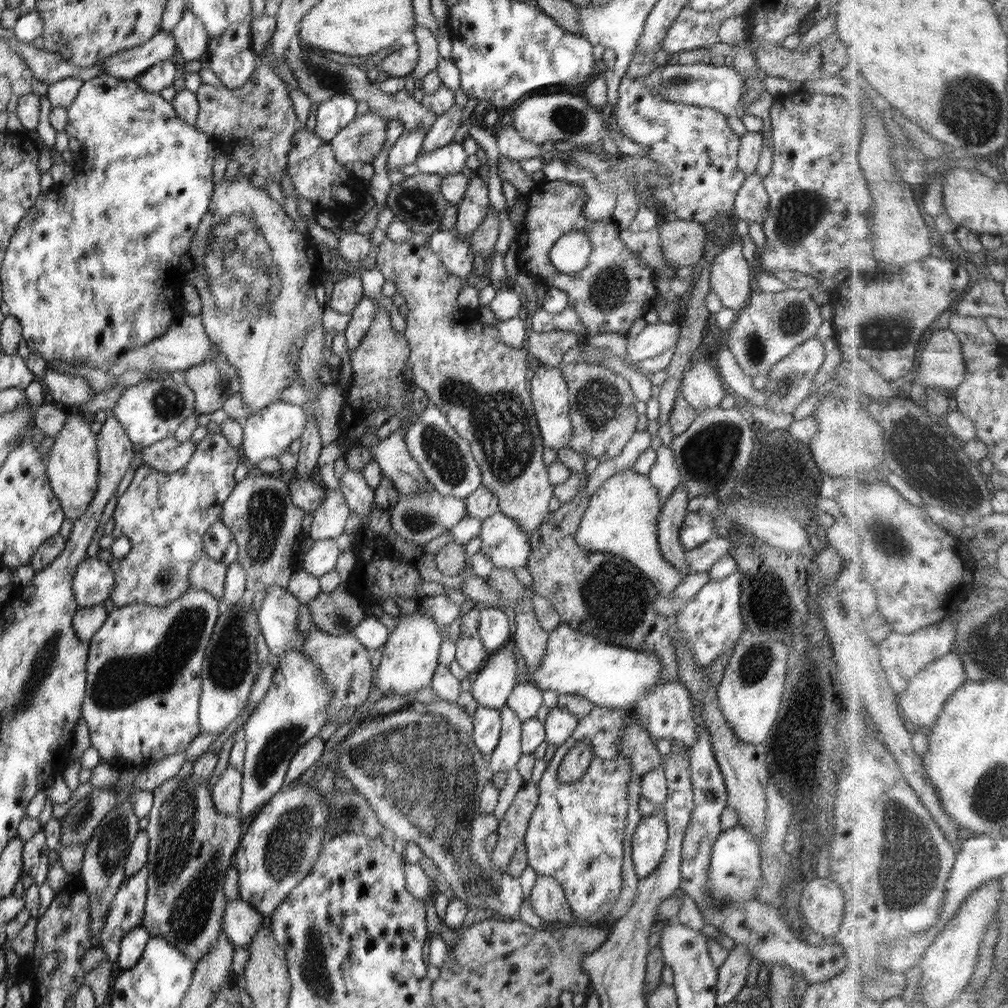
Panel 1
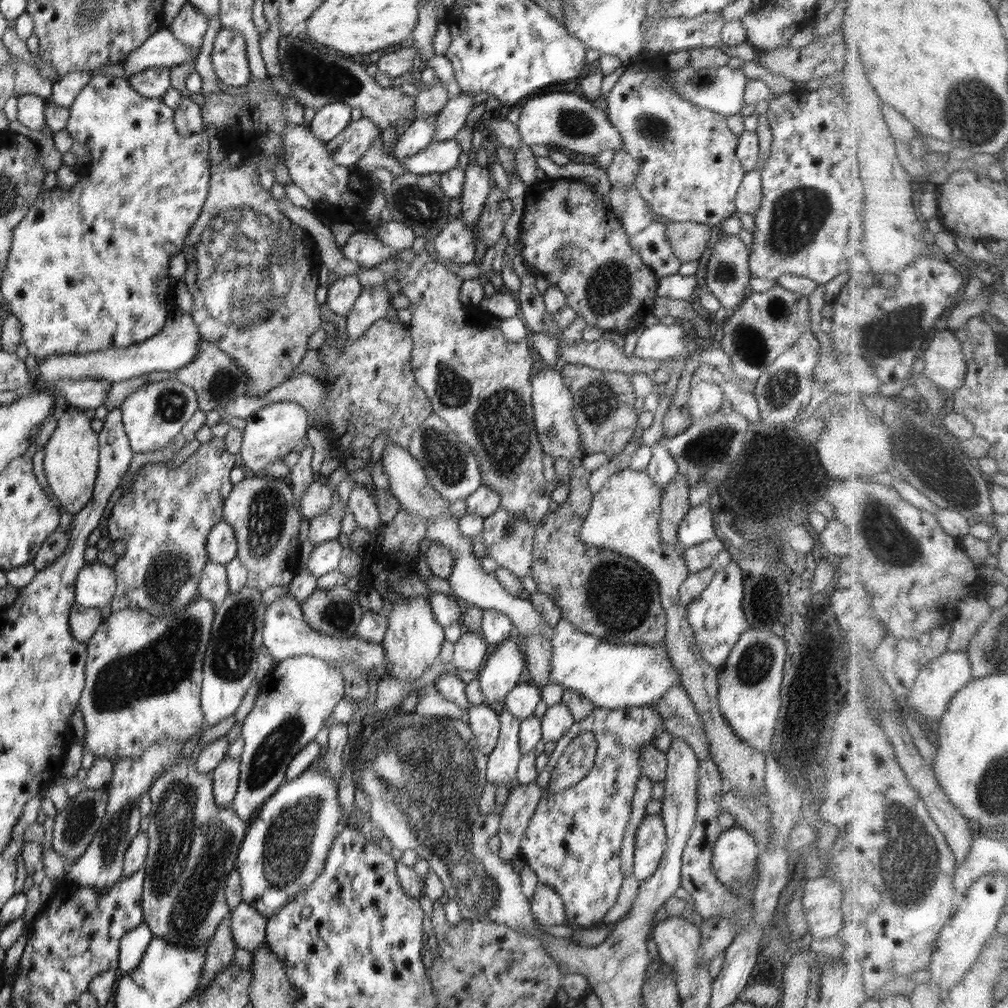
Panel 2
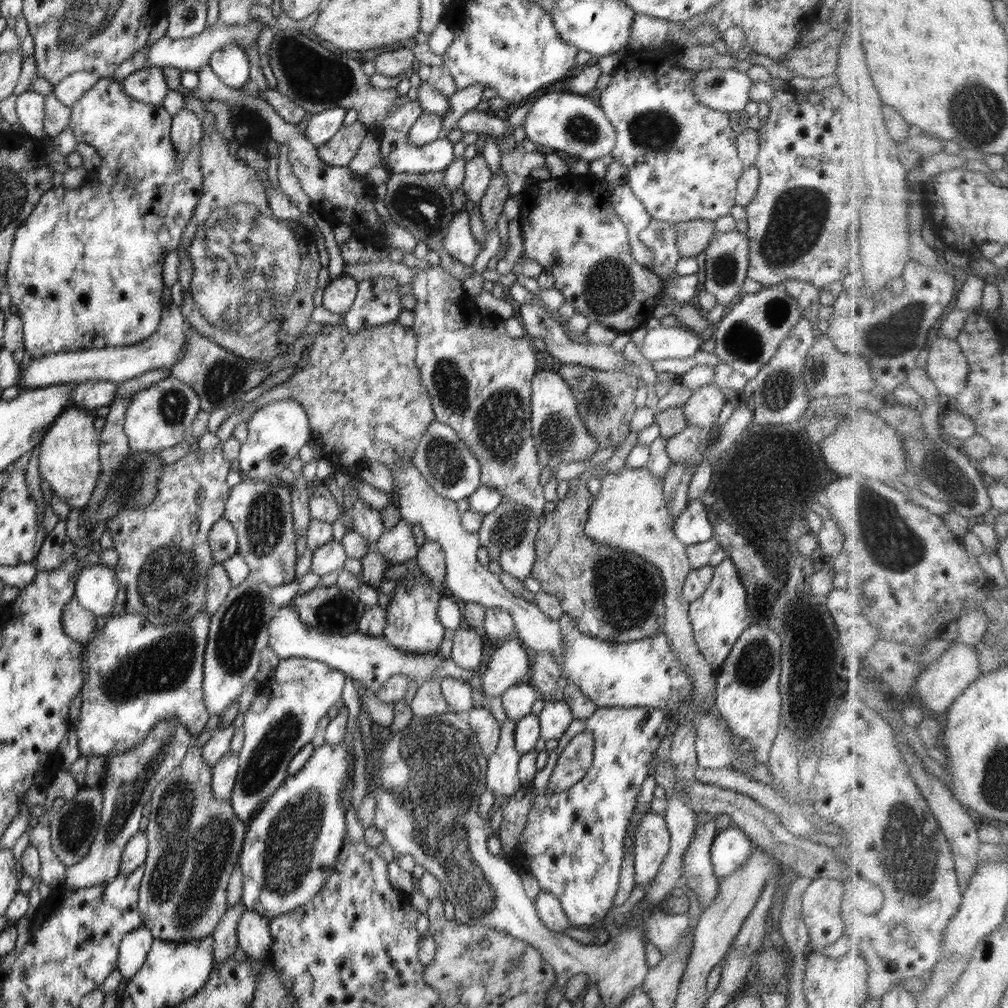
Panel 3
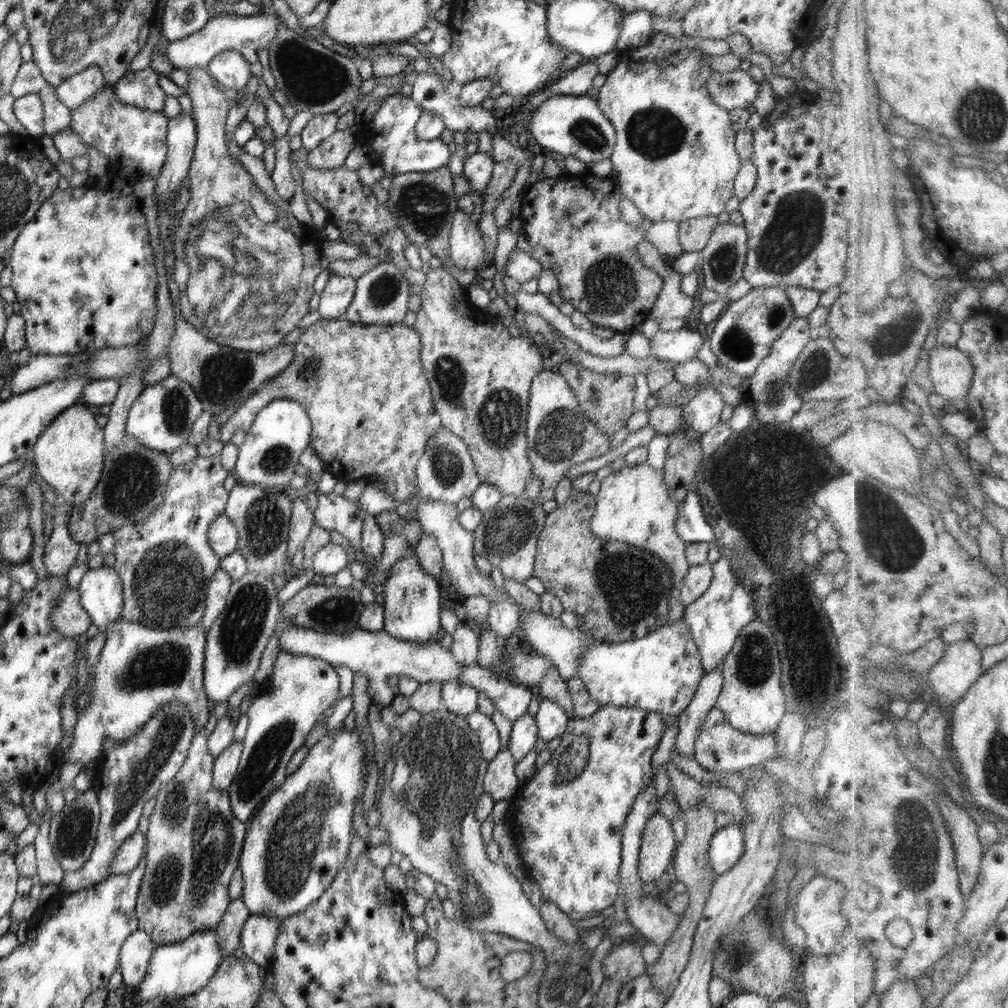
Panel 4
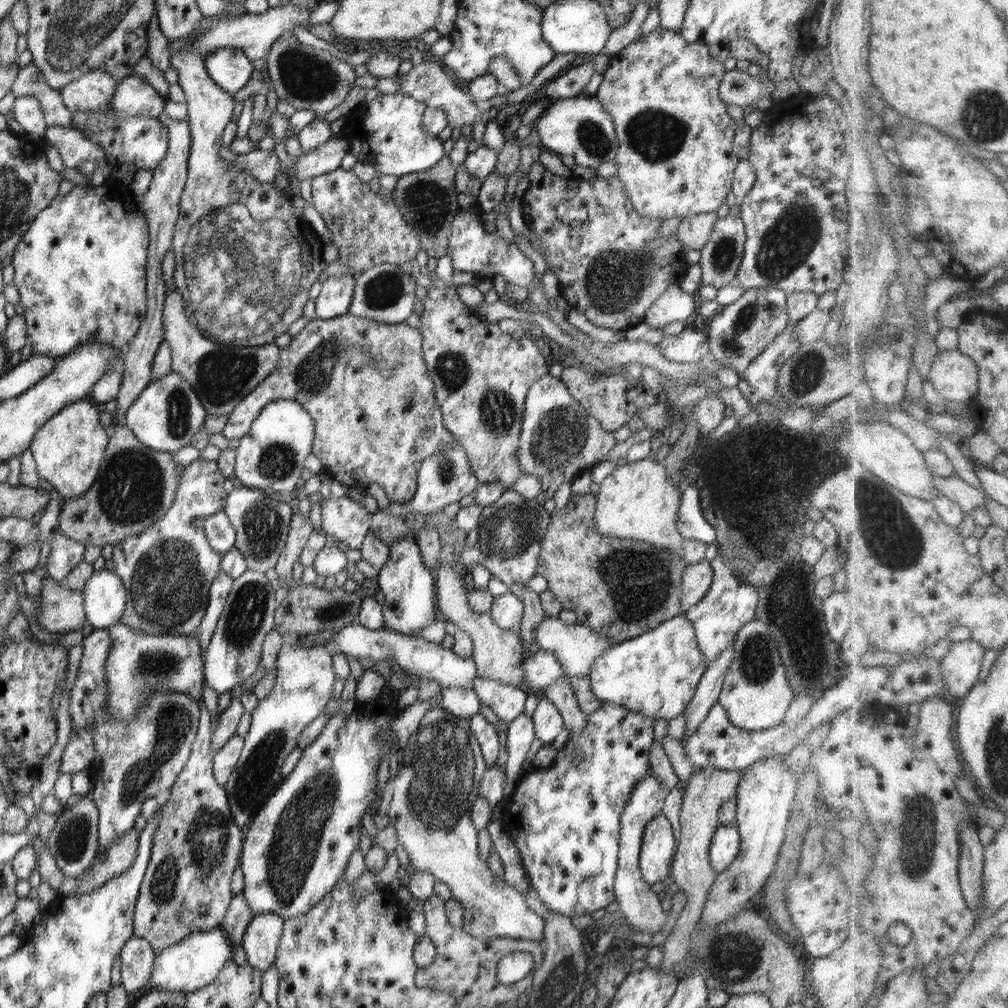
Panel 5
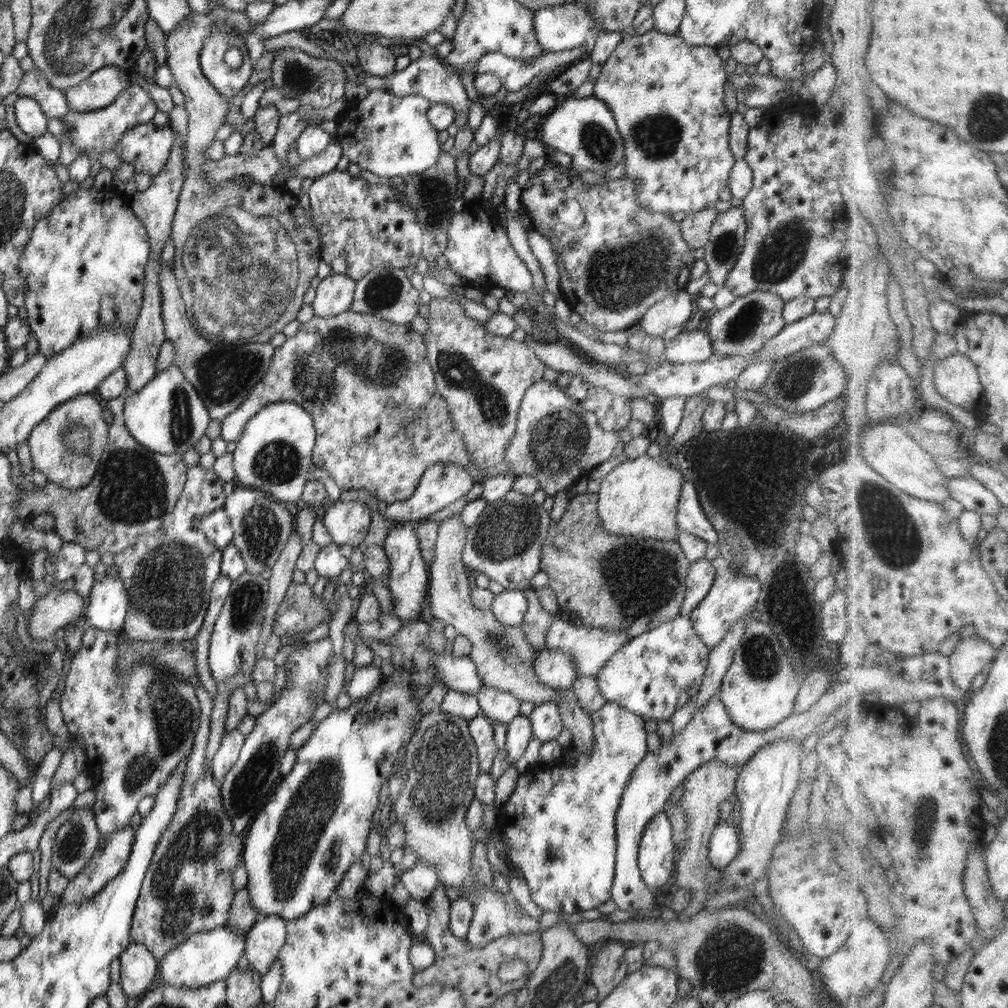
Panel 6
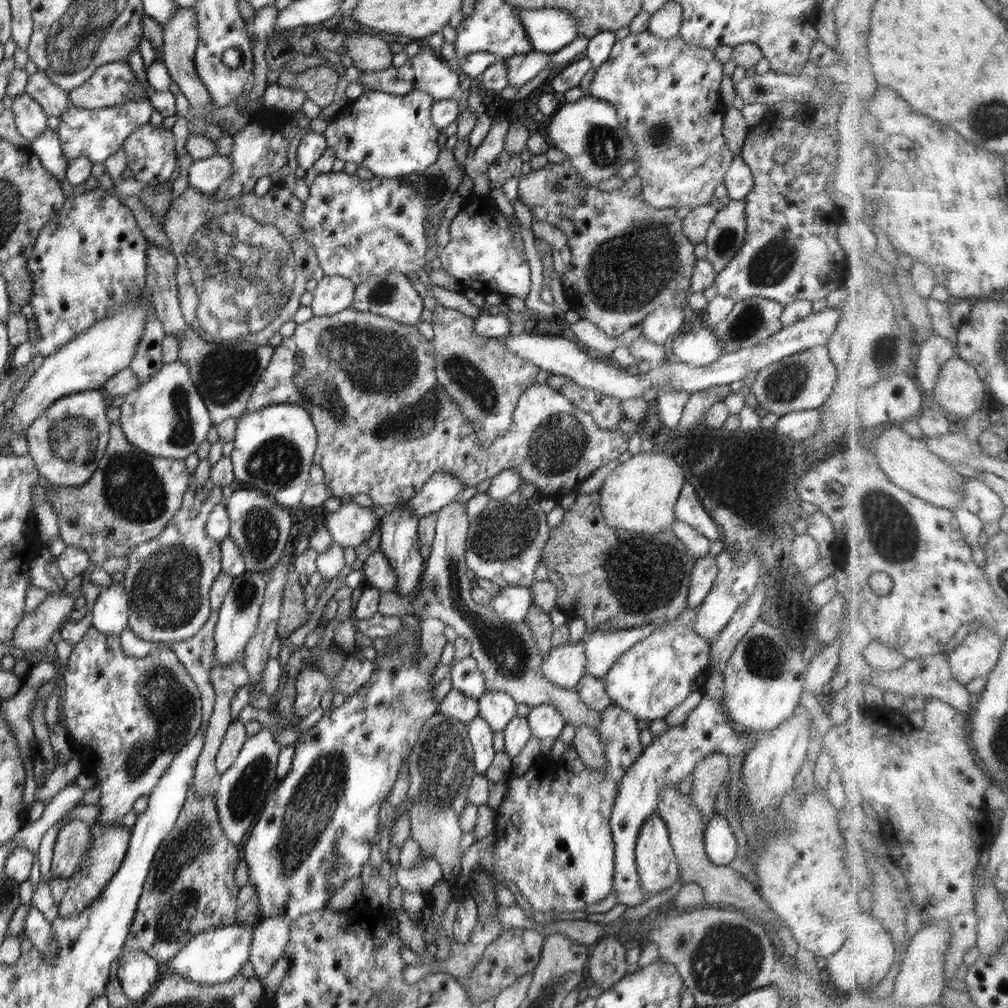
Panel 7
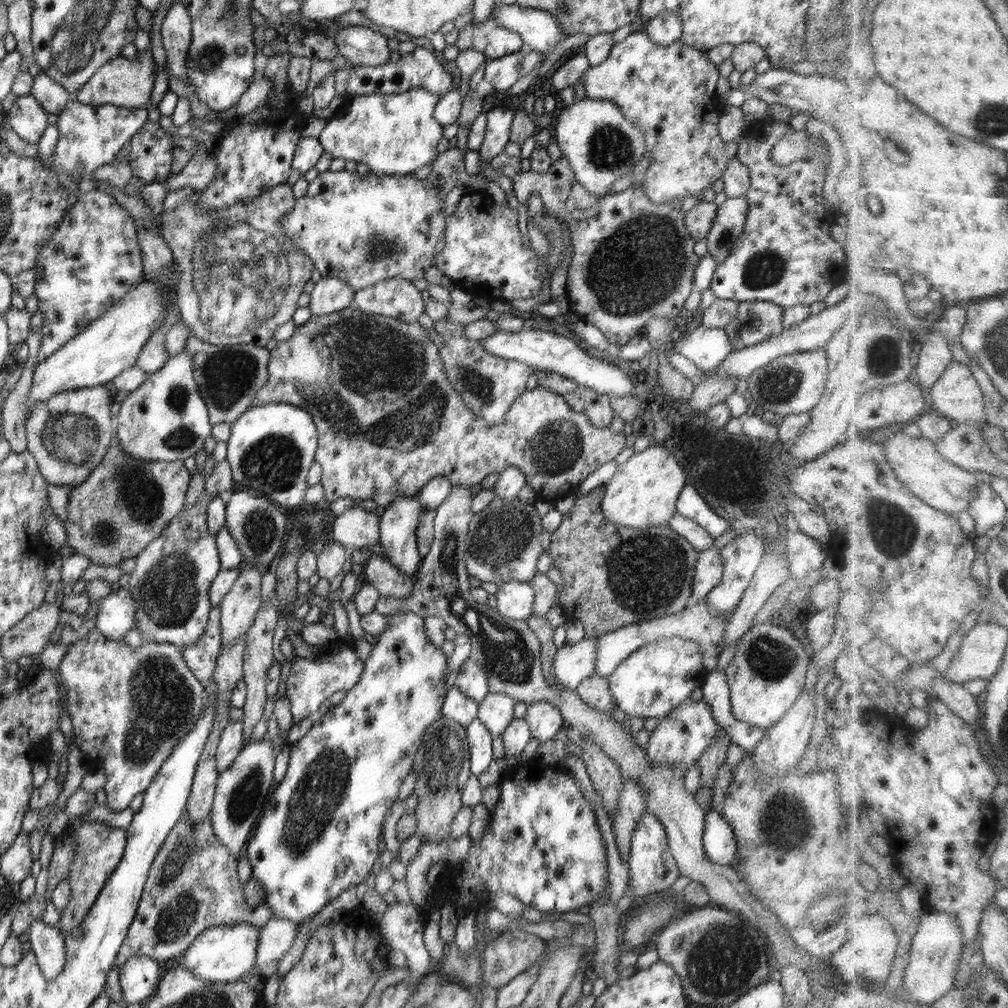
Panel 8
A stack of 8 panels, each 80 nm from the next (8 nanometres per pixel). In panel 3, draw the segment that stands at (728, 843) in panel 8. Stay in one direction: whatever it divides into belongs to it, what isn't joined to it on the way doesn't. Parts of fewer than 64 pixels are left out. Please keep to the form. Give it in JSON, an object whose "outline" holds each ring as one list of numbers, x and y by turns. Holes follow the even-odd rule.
{"outline":[[732,825,718,830,711,844,711,863,716,878,730,876,751,855,754,843,745,832]]}

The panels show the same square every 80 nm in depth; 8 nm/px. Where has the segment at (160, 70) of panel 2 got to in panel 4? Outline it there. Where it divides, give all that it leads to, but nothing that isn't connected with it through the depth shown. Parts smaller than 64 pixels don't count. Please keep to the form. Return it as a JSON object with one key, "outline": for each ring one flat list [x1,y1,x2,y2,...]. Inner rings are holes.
{"outline":[[152,67,126,73,114,82,114,94,124,105,131,105,150,112,164,109,166,95,158,84,158,72]]}

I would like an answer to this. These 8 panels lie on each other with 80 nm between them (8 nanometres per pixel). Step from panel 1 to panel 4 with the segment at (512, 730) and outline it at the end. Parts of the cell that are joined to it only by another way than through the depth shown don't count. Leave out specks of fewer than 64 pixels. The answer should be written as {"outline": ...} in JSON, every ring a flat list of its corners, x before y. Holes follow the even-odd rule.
{"outline":[[506,747,489,762,483,780,483,792,498,800,512,800,522,783,515,773,515,760]]}

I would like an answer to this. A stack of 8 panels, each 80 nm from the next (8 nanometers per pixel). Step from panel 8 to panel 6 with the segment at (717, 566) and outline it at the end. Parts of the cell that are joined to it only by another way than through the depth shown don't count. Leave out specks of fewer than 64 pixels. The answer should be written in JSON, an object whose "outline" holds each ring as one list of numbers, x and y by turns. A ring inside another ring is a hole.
{"outline":[[704,557,691,563,685,580,686,591,680,614,682,617,688,617,698,607,708,595,714,579,715,568,711,561]]}

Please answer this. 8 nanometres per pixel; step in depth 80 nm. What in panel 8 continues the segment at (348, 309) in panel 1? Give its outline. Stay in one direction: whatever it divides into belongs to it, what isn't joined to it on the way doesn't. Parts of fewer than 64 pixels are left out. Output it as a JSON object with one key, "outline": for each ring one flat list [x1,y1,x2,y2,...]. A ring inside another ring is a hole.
{"outline":[[322,277,315,283,309,305,312,315,322,316,344,310,352,302,355,290,336,277]]}

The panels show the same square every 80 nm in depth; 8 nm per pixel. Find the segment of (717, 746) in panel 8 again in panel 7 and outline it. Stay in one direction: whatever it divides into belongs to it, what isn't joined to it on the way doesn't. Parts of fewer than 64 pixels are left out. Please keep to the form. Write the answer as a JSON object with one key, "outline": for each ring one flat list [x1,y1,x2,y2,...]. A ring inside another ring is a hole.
{"outline":[[714,752,711,755,705,756,702,760,699,760,690,776,693,778,693,785,691,791,687,794,702,815,704,828,710,817,716,814,714,800,722,788,722,782,730,780,728,757,722,752]]}

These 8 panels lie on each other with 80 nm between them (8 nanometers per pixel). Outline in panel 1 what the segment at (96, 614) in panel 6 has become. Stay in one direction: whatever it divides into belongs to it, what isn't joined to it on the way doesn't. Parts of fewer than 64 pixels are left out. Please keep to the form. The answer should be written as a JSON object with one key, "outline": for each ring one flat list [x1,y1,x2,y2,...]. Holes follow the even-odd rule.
{"outline":[[87,557,77,566,72,578,72,590,80,607,92,607,104,604,111,597,114,589,114,573,109,563,98,560,98,557]]}

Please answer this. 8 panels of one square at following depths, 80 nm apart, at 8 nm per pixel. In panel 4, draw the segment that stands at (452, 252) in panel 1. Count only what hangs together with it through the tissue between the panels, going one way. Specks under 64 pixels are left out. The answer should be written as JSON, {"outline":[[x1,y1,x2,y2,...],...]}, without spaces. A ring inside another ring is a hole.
{"outline":[[458,209,451,220,451,231,449,232,449,256,451,262,460,269,475,269,485,267,488,264,494,264,494,258,489,259,486,256,486,242,482,239,482,233,479,225,476,225,470,219,470,215]]}

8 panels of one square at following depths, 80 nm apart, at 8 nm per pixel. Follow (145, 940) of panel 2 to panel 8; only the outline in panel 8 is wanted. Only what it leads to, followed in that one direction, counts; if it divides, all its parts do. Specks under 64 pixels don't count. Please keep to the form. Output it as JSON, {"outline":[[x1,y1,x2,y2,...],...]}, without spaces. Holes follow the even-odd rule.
{"outline":[[132,956,120,967,119,984,128,1004,146,1002,160,982,160,966,144,956]]}

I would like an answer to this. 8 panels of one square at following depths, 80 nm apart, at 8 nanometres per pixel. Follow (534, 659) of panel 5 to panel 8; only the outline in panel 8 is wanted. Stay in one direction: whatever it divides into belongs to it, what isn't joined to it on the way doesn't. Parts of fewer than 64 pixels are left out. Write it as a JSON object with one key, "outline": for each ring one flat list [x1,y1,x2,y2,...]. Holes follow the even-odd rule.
{"outline":[[585,638,578,644,564,645,557,649,553,671,560,685,575,690,587,678,595,674,597,640]]}

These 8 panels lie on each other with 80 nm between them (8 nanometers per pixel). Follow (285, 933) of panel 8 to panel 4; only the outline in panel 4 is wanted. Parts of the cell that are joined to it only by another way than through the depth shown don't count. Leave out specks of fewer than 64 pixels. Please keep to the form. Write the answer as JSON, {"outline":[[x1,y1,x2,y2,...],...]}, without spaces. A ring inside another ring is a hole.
{"outline":[[251,914,240,933,240,946,245,959,262,969,268,969,273,961,279,918]]}

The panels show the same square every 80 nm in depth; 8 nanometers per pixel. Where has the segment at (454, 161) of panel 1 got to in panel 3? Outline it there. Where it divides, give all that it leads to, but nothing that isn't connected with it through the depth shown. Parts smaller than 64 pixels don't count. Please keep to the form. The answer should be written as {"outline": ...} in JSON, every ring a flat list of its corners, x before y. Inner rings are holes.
{"outline":[[398,95,396,109,398,112,392,112,386,116,386,120,382,122,381,130,377,133,380,152,384,160,386,169,392,173,425,173,434,171,445,171,454,158,454,144,447,139,446,136,440,136,434,142,418,145,409,141,409,130,414,126,414,123,424,114,423,109,418,102,409,100,406,95]]}

